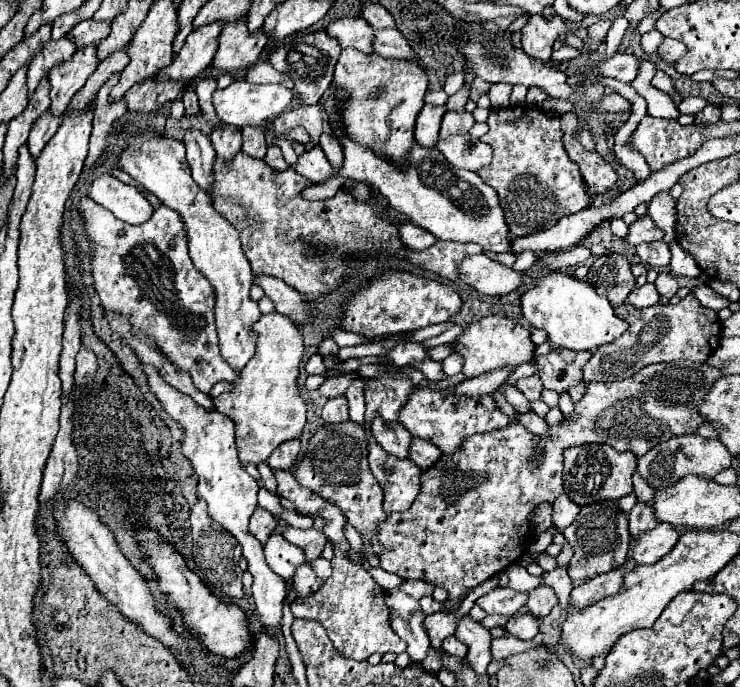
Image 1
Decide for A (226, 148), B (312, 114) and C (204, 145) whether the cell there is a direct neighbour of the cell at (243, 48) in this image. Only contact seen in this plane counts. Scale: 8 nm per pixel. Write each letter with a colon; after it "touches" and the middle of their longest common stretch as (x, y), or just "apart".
A: apart
B: apart
C: apart

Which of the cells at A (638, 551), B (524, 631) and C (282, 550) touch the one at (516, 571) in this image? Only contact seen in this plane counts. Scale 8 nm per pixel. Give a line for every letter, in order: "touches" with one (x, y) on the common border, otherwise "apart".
A: apart
B: apart
C: apart

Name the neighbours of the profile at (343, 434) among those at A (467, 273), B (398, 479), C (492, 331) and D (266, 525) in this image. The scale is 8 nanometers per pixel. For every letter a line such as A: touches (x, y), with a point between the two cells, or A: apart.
A: apart
B: touches (376, 479)
C: apart
D: apart

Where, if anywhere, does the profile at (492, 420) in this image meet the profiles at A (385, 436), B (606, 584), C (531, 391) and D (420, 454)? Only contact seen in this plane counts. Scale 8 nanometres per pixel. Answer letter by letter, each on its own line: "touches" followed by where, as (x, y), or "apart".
A: touches (406, 428)
B: apart
C: apart
D: touches (429, 441)

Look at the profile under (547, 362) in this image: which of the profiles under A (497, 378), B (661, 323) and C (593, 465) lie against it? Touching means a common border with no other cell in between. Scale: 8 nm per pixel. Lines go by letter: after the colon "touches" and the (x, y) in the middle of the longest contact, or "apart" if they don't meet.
A: apart
B: touches (584, 366)
C: apart

